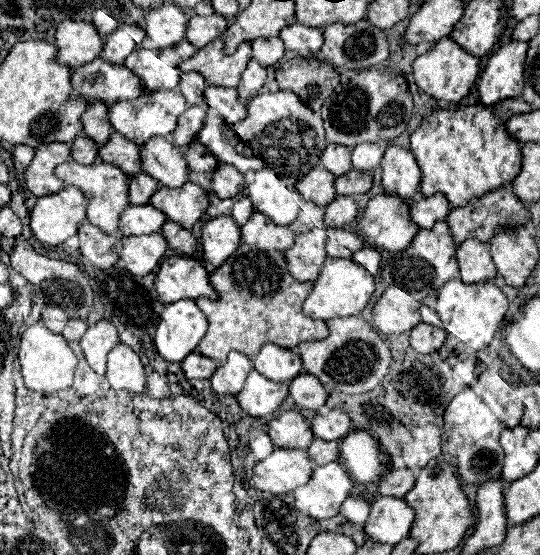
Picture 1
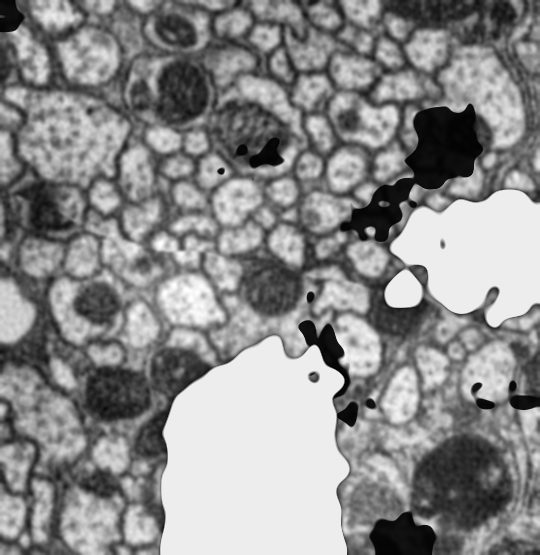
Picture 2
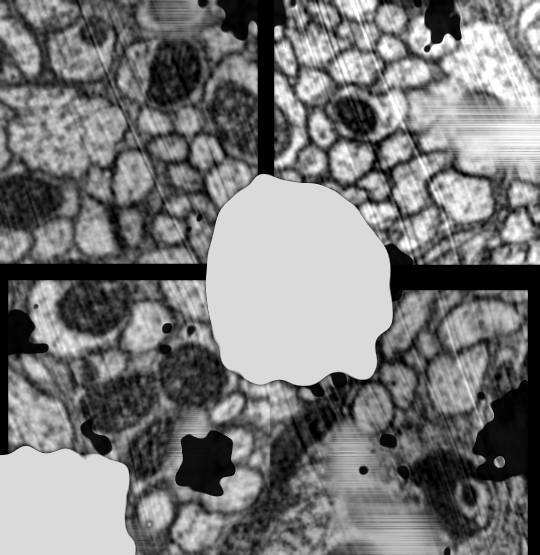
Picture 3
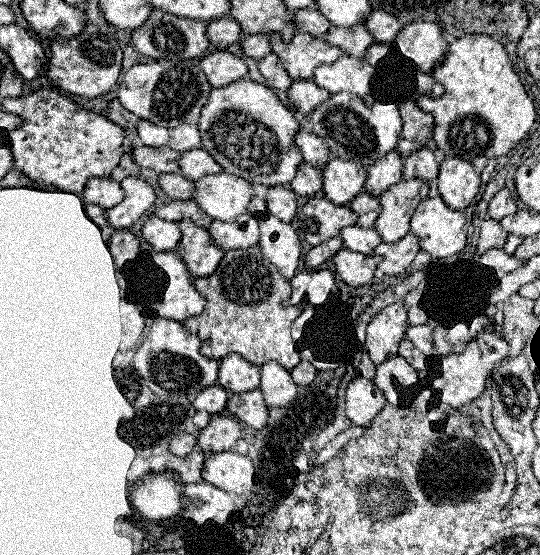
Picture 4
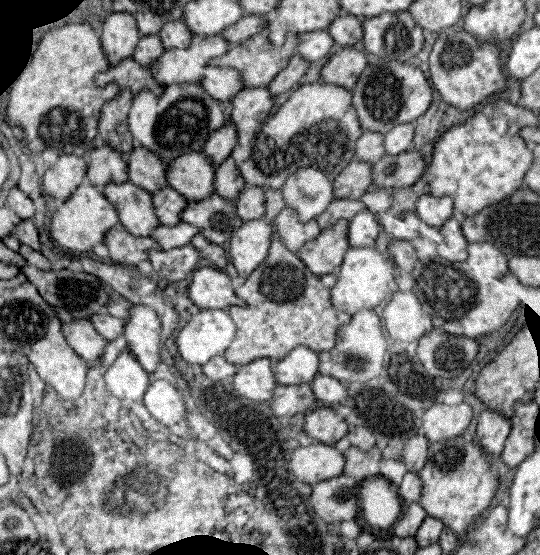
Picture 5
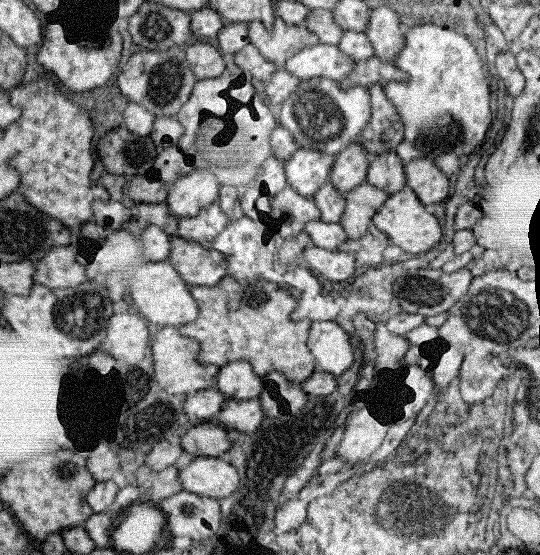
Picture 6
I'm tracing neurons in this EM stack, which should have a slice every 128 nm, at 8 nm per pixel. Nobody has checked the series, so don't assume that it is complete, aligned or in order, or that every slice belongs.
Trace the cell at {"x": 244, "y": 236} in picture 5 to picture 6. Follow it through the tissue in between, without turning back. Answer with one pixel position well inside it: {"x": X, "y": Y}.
{"x": 247, "y": 245}

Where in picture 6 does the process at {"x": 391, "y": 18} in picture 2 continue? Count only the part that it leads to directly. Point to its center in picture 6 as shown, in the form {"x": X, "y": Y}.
{"x": 351, "y": 14}

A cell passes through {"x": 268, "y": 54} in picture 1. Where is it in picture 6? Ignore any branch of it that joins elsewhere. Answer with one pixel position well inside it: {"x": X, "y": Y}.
{"x": 233, "y": 37}

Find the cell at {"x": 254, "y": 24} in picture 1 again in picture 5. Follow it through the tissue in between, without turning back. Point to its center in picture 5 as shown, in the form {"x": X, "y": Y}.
{"x": 309, "y": 10}

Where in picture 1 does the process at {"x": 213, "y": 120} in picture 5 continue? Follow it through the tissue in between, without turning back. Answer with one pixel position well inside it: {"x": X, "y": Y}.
{"x": 152, "y": 114}

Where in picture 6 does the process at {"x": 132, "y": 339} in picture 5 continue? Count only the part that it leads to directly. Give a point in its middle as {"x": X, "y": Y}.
{"x": 392, "y": 347}

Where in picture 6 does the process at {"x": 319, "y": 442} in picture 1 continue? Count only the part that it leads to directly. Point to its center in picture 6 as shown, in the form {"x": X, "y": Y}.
{"x": 156, "y": 486}

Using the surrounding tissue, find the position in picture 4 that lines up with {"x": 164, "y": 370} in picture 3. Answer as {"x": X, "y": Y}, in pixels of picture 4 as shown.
{"x": 145, "y": 364}

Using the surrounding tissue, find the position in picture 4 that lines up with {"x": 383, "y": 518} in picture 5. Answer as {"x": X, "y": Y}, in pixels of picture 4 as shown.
{"x": 145, "y": 525}

